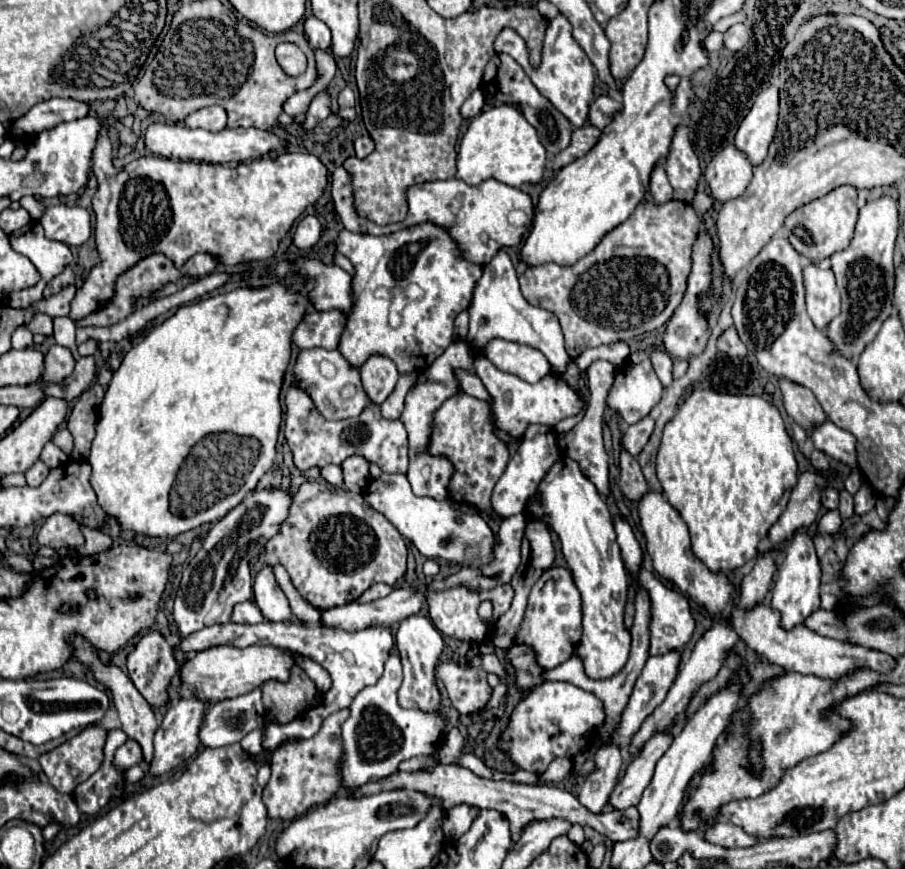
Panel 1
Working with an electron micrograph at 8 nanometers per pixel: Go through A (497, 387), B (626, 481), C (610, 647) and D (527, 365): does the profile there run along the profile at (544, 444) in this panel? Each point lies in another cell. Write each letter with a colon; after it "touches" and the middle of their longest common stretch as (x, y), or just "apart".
A: touches (534, 423)
B: apart
C: touches (540, 481)
D: apart

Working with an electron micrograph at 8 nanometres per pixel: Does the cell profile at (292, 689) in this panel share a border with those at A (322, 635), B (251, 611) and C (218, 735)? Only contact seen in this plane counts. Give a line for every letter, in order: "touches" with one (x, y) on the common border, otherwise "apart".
A: touches (298, 714)
B: apart
C: touches (262, 702)

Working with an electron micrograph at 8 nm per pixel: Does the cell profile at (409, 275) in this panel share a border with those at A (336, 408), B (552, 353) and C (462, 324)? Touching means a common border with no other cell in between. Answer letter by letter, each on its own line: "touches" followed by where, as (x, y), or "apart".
A: touches (347, 359)
B: touches (473, 287)
C: touches (453, 323)

